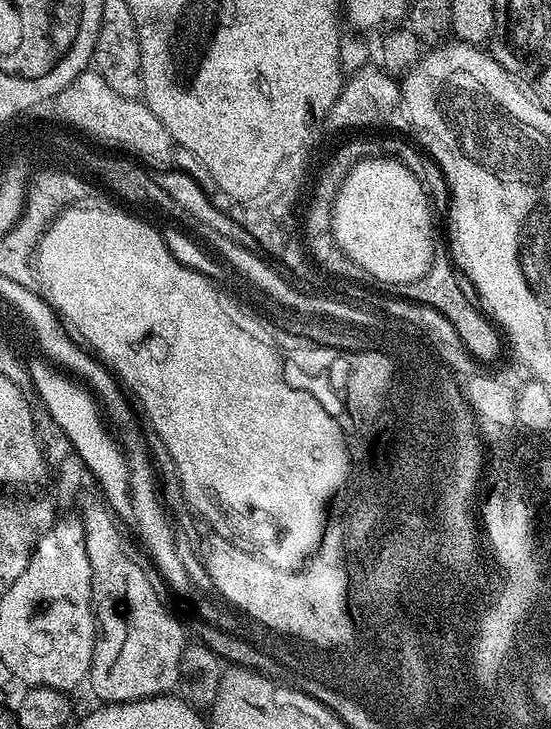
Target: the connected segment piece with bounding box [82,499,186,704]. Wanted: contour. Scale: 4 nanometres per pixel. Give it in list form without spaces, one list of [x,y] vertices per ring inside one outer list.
[[[96,500],[86,501],[82,511],[98,629],[87,683],[92,684],[97,701],[109,704],[169,695],[180,683],[180,663],[186,647],[184,628],[168,613],[147,574],[124,553],[117,517],[107,504]]]

